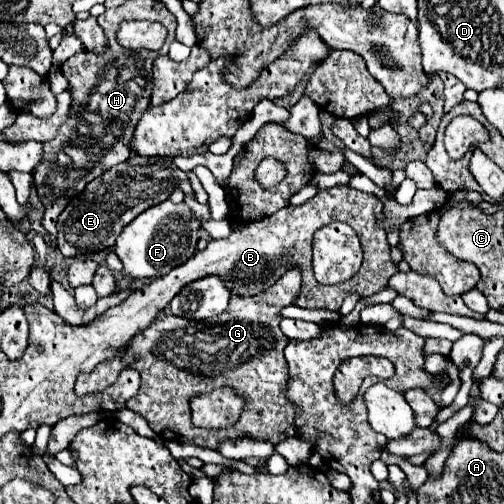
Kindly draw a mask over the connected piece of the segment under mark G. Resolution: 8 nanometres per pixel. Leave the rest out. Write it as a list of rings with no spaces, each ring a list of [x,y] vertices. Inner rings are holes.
[[[291,265],[269,289],[251,297],[233,295],[227,311],[215,319],[193,321],[167,313],[163,319],[153,321],[151,327],[131,339],[127,355],[107,359],[91,373],[79,373],[75,395],[85,397],[101,393],[113,385],[122,369],[135,367],[141,375],[141,389],[133,399],[129,399],[127,407],[147,419],[149,427],[169,441],[219,449],[223,441],[235,437],[251,437],[275,445],[287,437],[299,437],[299,429],[295,425],[297,407],[287,397],[289,371],[283,349],[287,347],[289,337],[279,329],[283,319],[281,309],[293,305],[299,293],[301,267]],[[113,361],[115,365],[111,365]],[[215,387],[233,387],[243,395],[251,395],[251,407],[243,411],[243,419],[239,419],[235,427],[203,431],[191,423],[189,397]]]

